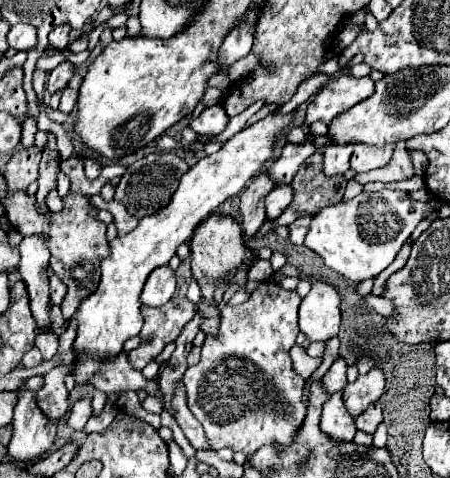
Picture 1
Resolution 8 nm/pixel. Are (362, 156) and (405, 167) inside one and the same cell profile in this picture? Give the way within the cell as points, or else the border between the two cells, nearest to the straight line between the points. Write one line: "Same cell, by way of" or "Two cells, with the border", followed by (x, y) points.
Two cells, with the border (357, 174), (385, 167), (385, 165), (389, 163), (389, 161), (392, 159), (395, 144)

